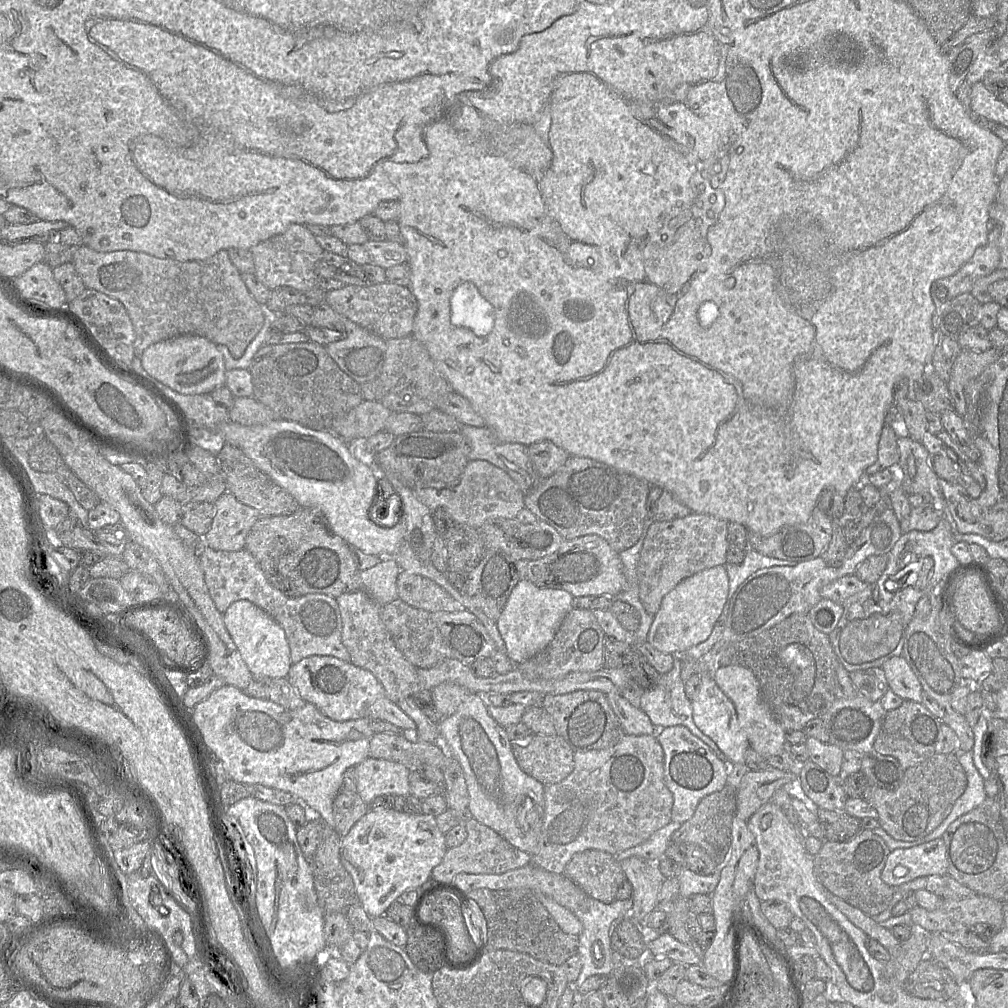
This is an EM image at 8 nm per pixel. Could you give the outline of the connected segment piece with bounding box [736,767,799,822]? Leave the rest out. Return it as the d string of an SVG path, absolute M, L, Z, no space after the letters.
M773 767L763 771L750 770L737 789L736 816L748 822L761 806L771 801L777 790L798 779L793 772Z

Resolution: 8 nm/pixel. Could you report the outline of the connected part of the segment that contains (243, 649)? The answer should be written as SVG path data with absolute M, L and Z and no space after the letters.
M248 600L233 602L223 613L224 625L254 678L286 678L292 665L285 631L268 613Z

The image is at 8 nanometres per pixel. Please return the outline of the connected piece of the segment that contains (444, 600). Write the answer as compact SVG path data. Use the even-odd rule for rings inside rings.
M401 570L396 581L398 597L410 606L428 612L461 611L465 608L433 580Z

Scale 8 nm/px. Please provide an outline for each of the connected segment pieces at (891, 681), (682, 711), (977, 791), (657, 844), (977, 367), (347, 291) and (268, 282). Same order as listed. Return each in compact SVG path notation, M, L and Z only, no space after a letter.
M894 656L882 665L889 686L903 700L922 702L923 688L905 658Z
M680 655L673 656L673 668L660 675L658 682L644 691L640 709L648 715L654 726L687 727L692 734L707 744L718 758L727 761L717 744L696 726L693 720L692 704L686 697L685 683L680 676Z
M972 750L968 752L962 752L958 754L958 760L965 770L967 777L967 787L964 793L955 802L950 814L947 818L930 834L917 839L915 841L900 841L892 838L881 826L877 827L882 830L897 846L908 847L917 846L922 843L930 842L938 838L942 838L942 835L949 827L960 816L970 812L977 806L983 803L987 798L984 790L984 778L980 775L973 762Z
M672 821L663 828L657 830L646 842L624 850L615 858L618 863L630 857L639 857L649 863L656 864L665 856L665 851L671 843L671 837L681 827L682 823Z
M990 348L985 351L962 349L955 360L948 388L953 399L955 411L961 417L966 413L965 387L984 370L1003 355L1002 351Z
M389 282L366 286L345 285L340 289L327 291L326 303L337 313L385 340L402 338L413 334L418 302L411 289L407 286Z
M291 224L279 235L255 245L249 251L254 258L256 277L270 290L289 286L301 292L318 286L319 276L315 265L322 258L324 249L316 241L316 236L303 224Z

